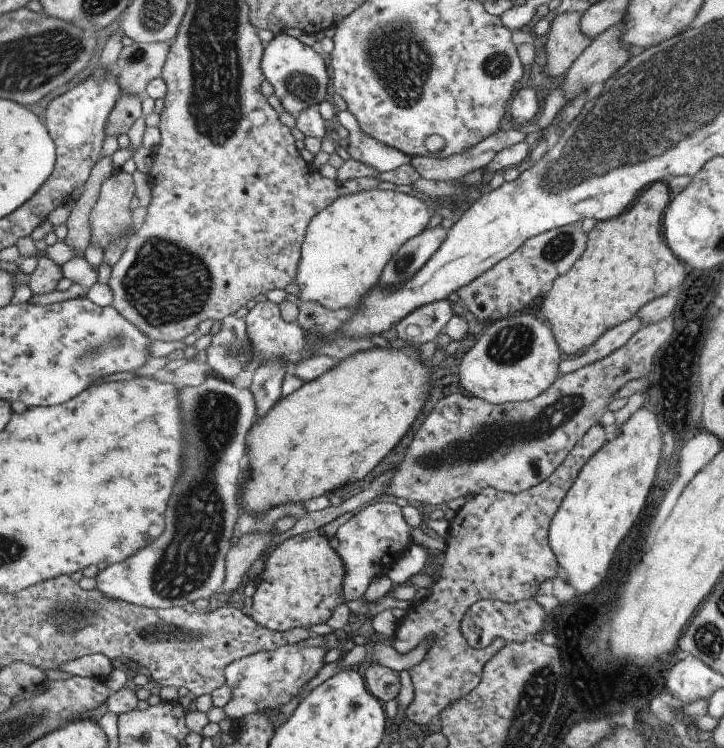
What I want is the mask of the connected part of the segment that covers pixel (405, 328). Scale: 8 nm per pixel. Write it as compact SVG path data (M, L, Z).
M441 300L429 306L421 306L413 314L409 314L403 322L397 324L399 338L405 340L409 348L419 348L429 340L435 340L439 334L443 334L445 324L453 318L449 304L449 300Z

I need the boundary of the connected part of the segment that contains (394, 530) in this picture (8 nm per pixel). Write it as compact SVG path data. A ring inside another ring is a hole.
M377 502L377 504L367 504L365 508L361 508L359 512L355 512L355 516L343 524L337 530L337 540L339 540L339 554L347 564L347 578L345 578L345 598L347 602L359 600L363 598L363 594L367 592L369 584L373 582L373 578L377 576L387 576L389 570L401 560L405 558L405 536L411 534L411 528L405 522L403 510L397 504L391 502Z

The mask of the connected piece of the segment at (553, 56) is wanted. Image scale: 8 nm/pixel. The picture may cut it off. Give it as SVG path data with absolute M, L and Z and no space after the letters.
M565 12L549 18L549 34L545 40L547 74L561 76L571 68L571 64L581 56L581 52L591 44L591 36L581 32L583 12Z

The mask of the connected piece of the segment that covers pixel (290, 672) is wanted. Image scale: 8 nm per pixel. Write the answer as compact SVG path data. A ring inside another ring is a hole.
M287 644L287 646L281 646L273 652L257 652L249 658L243 658L243 660L237 660L233 662L227 670L225 670L225 676L227 676L227 686L231 688L231 700L229 704L225 706L227 714L231 720L245 720L253 714L263 714L263 710L267 708L281 708L285 706L287 702L291 702L297 694L301 694L307 684L319 674L319 670L327 664L325 662L325 656L327 656L329 648L323 646L323 648L309 648L309 646L301 646L301 644Z

